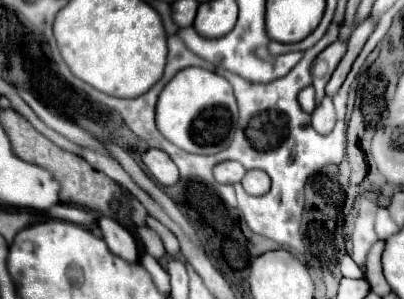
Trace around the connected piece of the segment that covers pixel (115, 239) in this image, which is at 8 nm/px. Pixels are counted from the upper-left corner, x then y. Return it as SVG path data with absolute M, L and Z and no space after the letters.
M103 217L101 219L101 233L103 233L107 247L117 257L121 257L125 261L137 261L137 257L139 257L137 239L125 227L121 227L117 221L113 221L109 217Z

